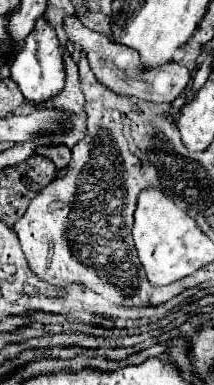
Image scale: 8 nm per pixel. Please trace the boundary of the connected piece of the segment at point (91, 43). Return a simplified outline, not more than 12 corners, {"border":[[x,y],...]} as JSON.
{"border":[[63,22],[91,72],[117,94],[173,102],[191,78],[167,62],[143,68],[135,48]]}

